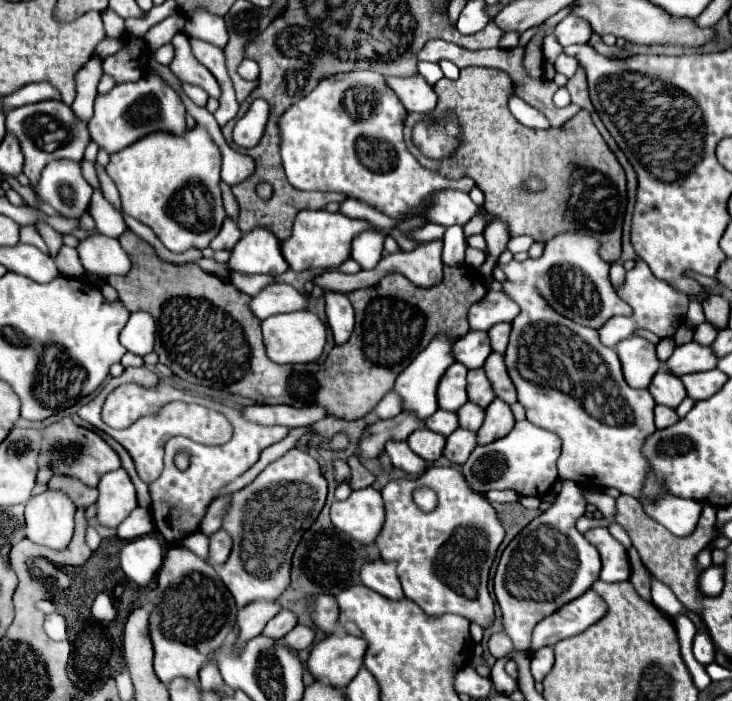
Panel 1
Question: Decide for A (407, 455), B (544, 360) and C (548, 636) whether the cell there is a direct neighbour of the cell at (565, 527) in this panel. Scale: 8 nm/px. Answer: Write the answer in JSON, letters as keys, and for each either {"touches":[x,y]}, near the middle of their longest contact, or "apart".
{"A":"apart","B":{"touches":[574,481]},"C":{"touches":[553,613]}}

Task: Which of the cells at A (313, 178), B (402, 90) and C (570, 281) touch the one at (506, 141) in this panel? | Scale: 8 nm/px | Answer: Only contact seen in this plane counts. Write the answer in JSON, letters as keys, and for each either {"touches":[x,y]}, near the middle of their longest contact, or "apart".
{"A":{"touches":[446,177]},"B":{"touches":[436,100]},"C":{"touches":[587,235]}}

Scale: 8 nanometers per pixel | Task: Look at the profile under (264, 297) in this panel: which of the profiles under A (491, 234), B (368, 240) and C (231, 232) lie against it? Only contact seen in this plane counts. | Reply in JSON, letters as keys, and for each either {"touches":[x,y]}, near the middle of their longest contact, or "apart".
{"A":"apart","B":"apart","C":"apart"}

